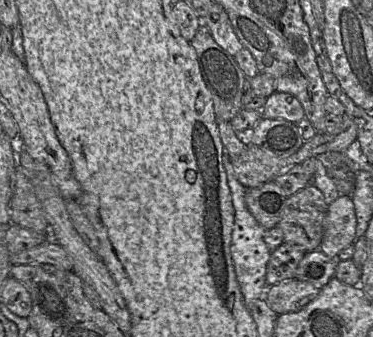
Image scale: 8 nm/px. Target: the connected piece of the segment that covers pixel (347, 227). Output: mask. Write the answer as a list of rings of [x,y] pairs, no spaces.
[[[340,195],[327,206],[319,250],[329,257],[336,257],[343,248],[353,244],[356,239],[356,216],[352,198],[351,196]]]

